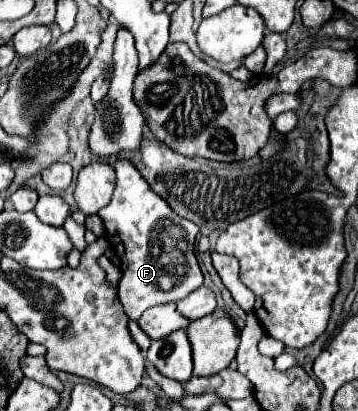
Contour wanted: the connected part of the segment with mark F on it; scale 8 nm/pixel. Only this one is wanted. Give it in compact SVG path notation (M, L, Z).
M118 159L114 169L118 177L114 197L98 215L106 227L106 241L120 259L120 303L130 319L138 319L146 309L160 303L176 303L202 287L202 271L194 257L198 225L176 215L128 159Z

